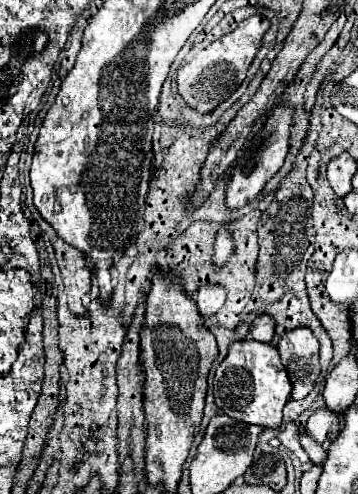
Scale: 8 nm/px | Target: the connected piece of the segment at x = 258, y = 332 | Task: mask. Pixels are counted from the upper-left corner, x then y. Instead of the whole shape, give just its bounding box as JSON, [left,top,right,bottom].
[250,314,274,342]

